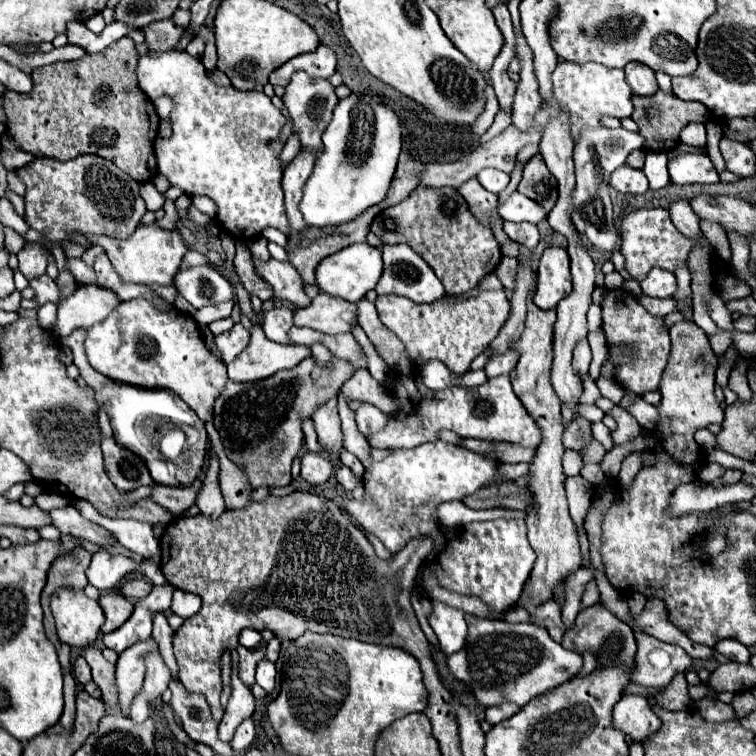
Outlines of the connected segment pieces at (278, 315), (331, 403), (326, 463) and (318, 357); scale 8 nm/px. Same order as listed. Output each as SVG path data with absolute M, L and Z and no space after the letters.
M272 308L262 318L264 334L280 344L290 344L286 332L292 326L292 310L290 308Z
M330 398L326 404L318 406L312 414L314 430L318 434L318 442L326 446L328 450L340 454L342 450L342 430L340 430L340 418L336 408L336 398Z
M306 452L302 456L302 470L300 470L300 476L310 482L310 484L324 484L330 474L334 472L334 466L332 462L322 456L322 454L314 454L314 452Z
M314 344L314 346L312 346L312 358L316 360L316 364L324 366L324 364L332 362L334 354L332 354L332 352L330 352L326 346L322 346L322 344Z

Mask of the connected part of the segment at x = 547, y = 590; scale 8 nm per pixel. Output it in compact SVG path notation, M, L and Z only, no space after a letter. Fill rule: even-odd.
M534 292L528 296L528 316L526 316L526 328L520 334L518 340L512 342L512 348L520 352L520 360L516 368L512 370L512 386L516 396L522 400L530 416L538 420L542 428L542 444L536 450L536 456L530 462L530 492L532 492L532 504L528 506L528 540L534 552L538 554L536 564L530 572L528 586L530 586L530 604L540 606L554 598L556 586L566 582L568 574L576 572L582 566L580 558L580 546L576 538L574 522L568 514L568 502L564 492L564 472L562 472L562 416L560 416L560 400L550 384L550 366L552 366L552 340L554 340L554 322L556 322L556 310L542 310L536 308L532 300Z

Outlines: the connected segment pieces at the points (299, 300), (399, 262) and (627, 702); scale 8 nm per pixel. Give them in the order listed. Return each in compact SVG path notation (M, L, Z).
M270 258L268 262L254 262L254 266L258 276L274 288L274 298L288 300L296 308L306 308L310 304L310 298L304 294L302 282L290 264Z
M408 244L384 246L382 254L384 254L384 274L382 274L380 282L376 284L378 294L398 294L398 296L410 298L412 302L434 302L446 294L442 282L434 274L434 270L430 270L430 266L424 262L424 258L418 256Z
M624 694L614 706L614 726L626 732L632 742L644 742L660 728L662 720L654 712L648 696Z

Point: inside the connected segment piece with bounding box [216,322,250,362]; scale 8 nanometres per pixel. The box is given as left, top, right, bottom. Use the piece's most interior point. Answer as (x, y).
(231, 342)

